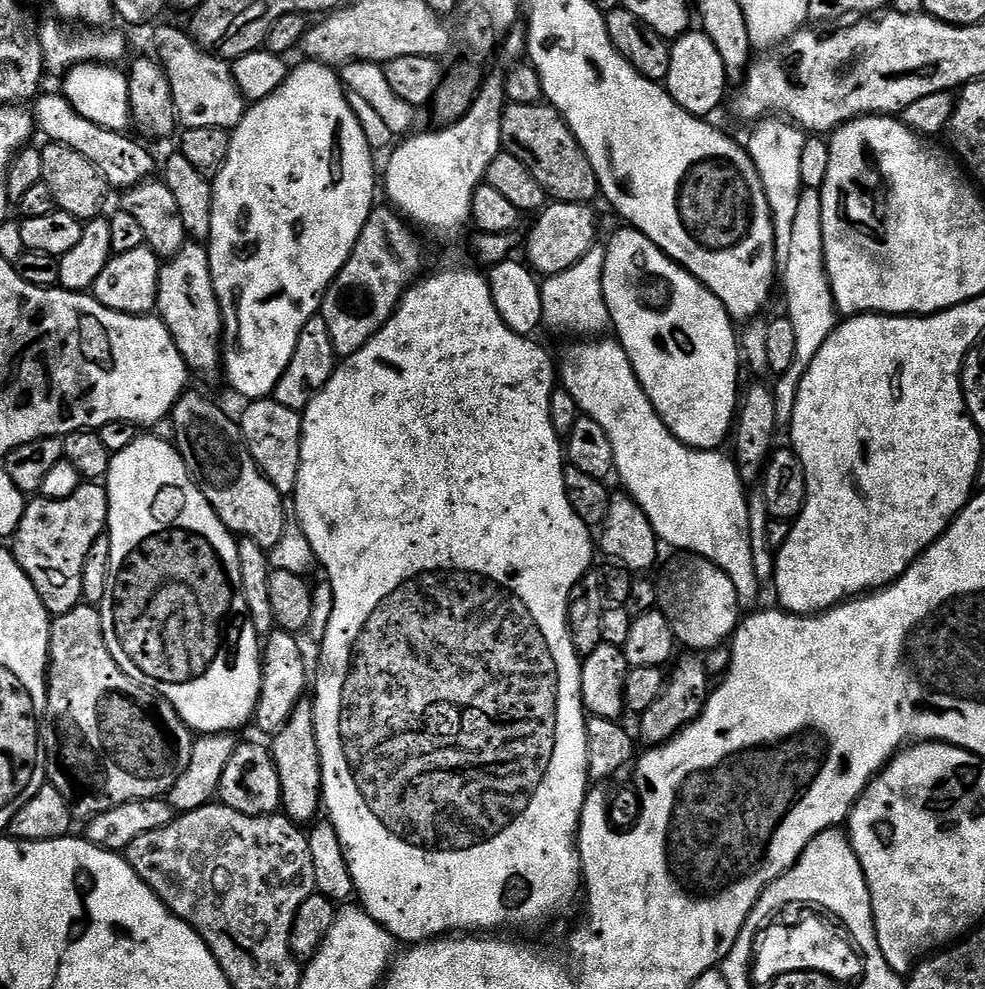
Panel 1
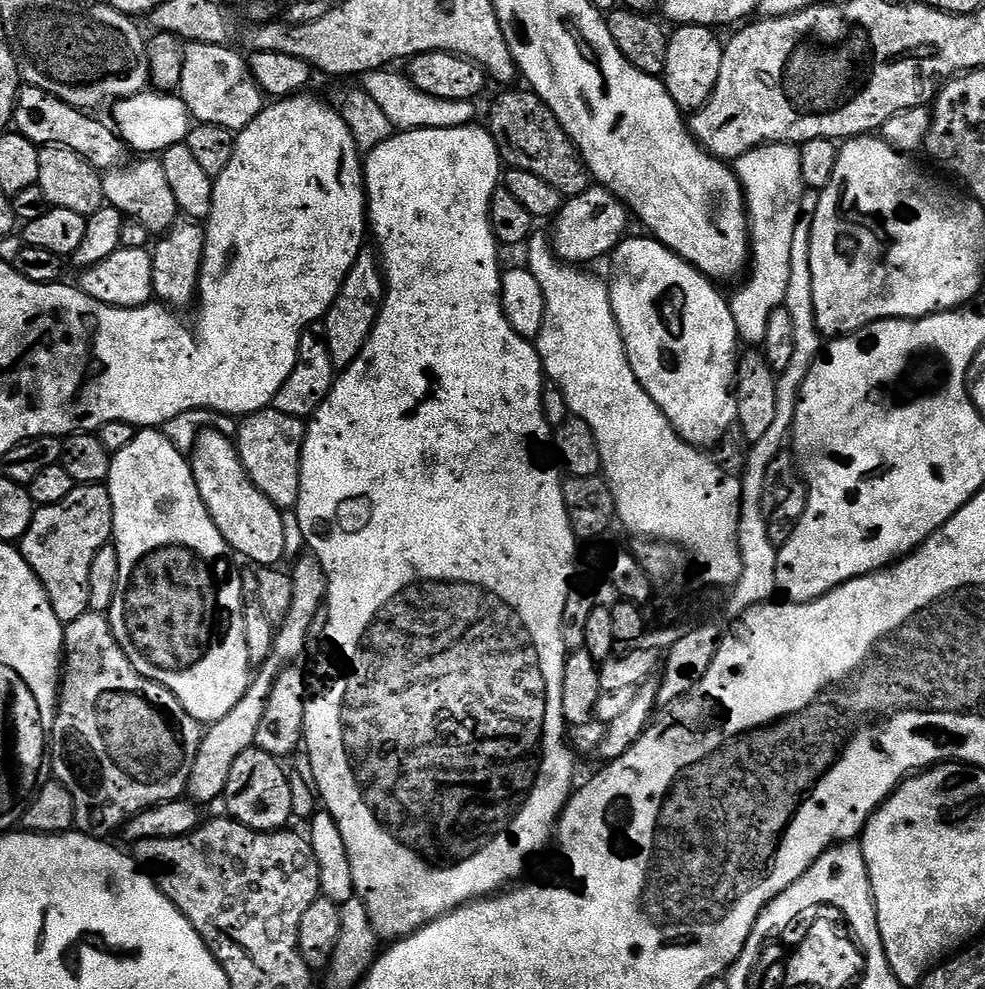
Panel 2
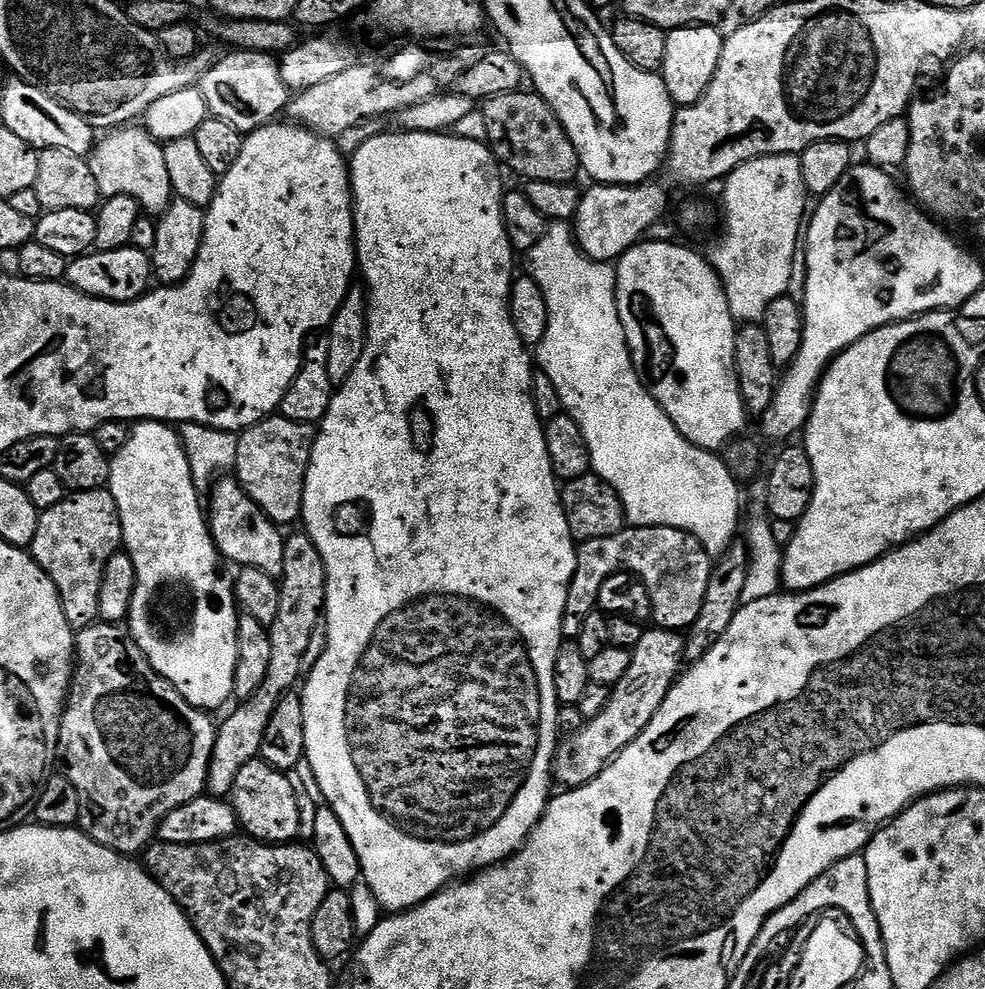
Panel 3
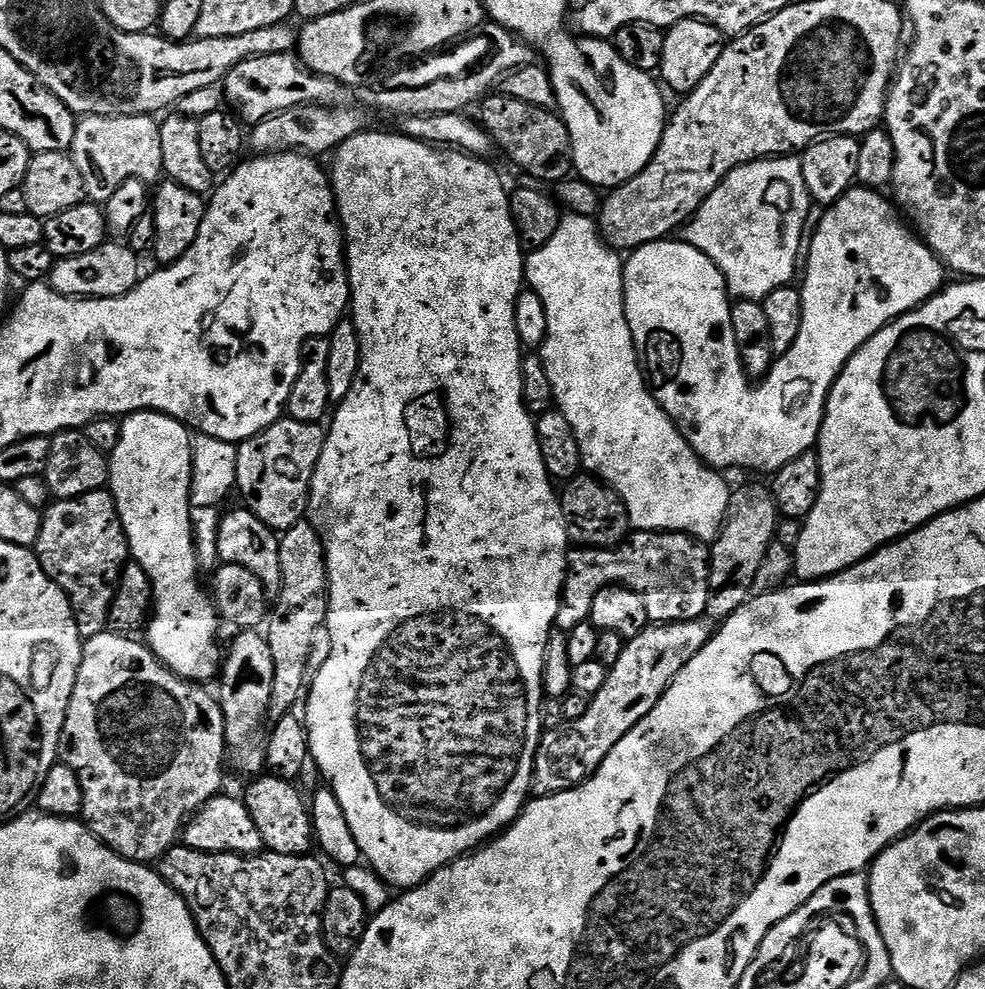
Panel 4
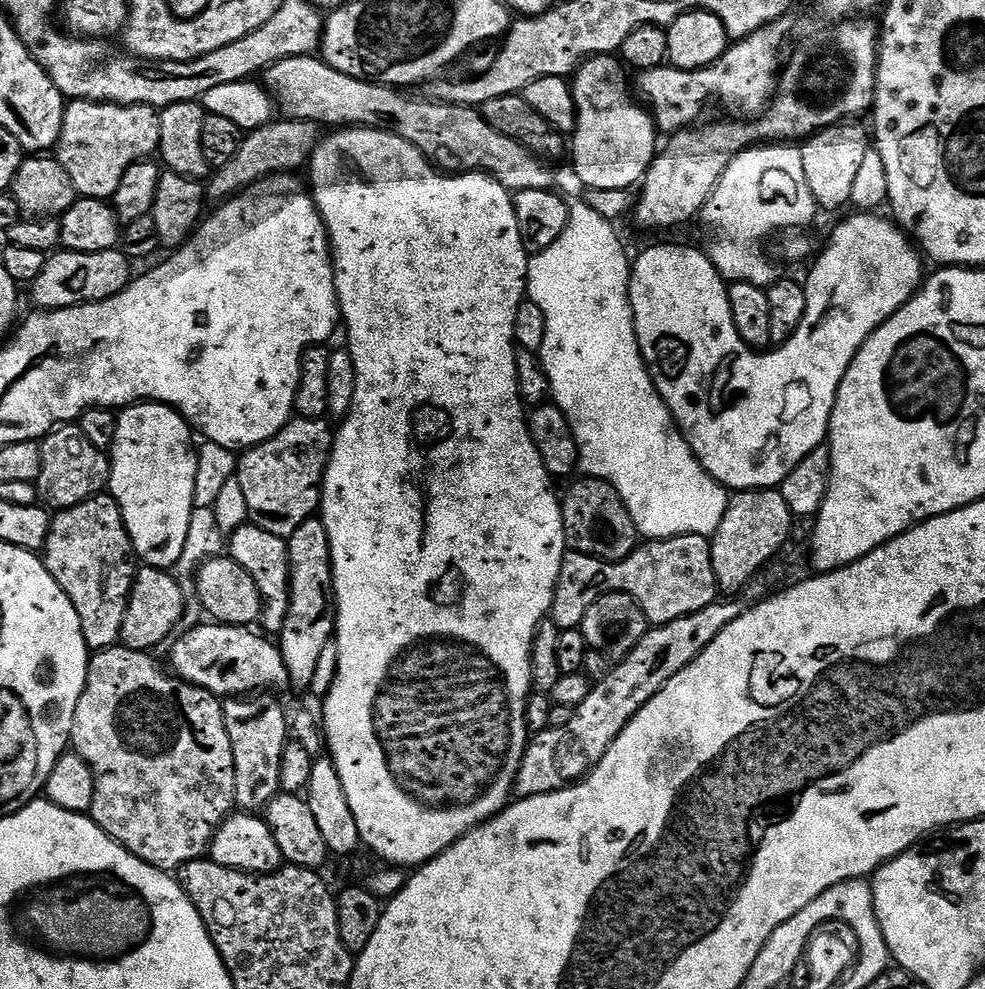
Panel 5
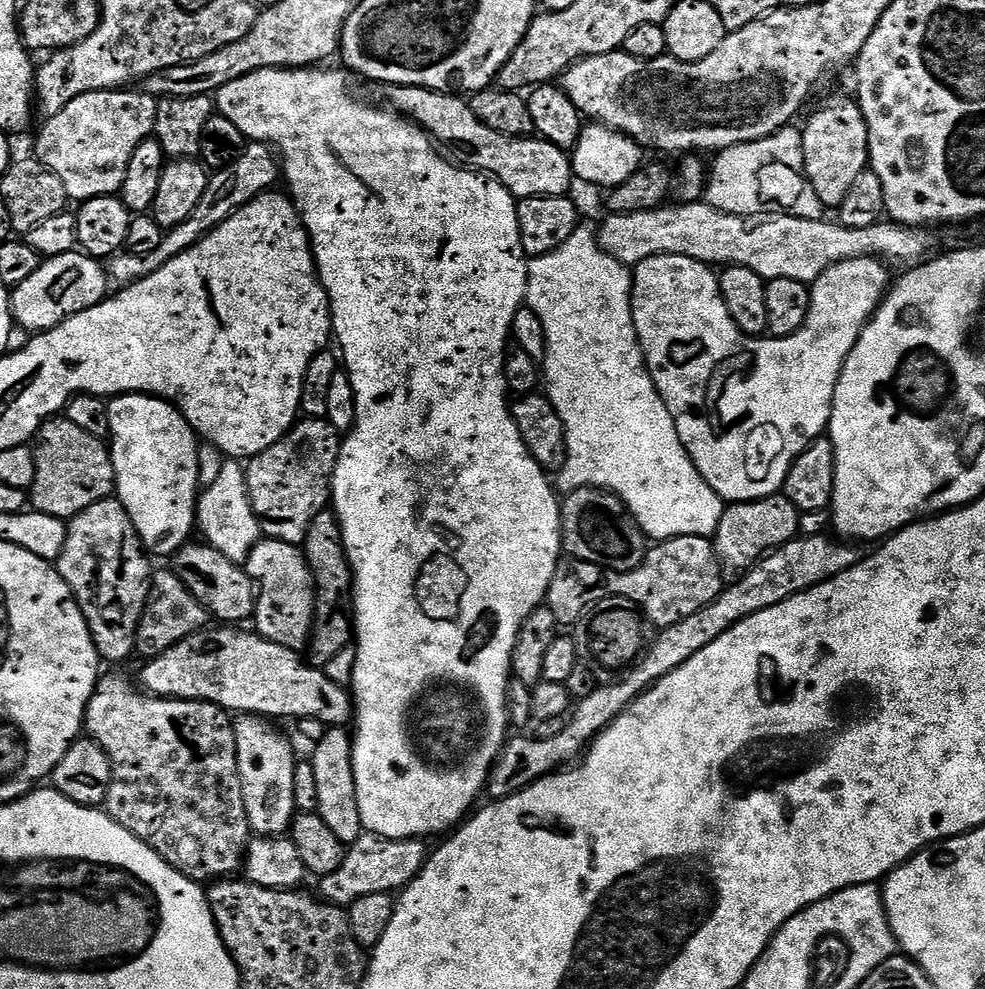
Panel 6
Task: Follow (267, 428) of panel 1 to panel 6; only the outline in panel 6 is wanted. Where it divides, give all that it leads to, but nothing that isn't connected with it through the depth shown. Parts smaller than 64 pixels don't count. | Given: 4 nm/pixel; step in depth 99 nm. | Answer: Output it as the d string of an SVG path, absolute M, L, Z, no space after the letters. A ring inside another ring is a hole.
M304 418L293 424L281 440L274 442L274 446L262 450L262 454L247 461L246 486L250 506L260 519L260 531L267 539L303 545L306 530L310 530L310 522L314 522L314 518L318 518L318 514L329 507L332 499L332 475L338 462L341 443L341 433L336 432L327 419Z

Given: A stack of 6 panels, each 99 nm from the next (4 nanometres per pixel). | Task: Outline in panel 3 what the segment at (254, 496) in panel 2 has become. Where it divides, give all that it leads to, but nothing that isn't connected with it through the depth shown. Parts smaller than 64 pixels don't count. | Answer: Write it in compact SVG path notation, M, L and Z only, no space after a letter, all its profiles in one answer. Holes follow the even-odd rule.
M220 478L213 483L210 497L206 500L206 519L208 531L216 549L225 561L233 560L240 568L257 568L266 574L279 577L282 574L282 550L286 539L285 533L269 516L252 501L250 494L240 487L235 478Z

